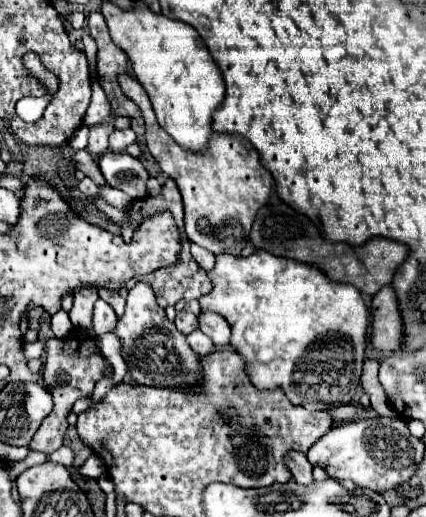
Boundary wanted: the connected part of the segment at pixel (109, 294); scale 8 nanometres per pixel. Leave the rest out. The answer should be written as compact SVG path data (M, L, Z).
M133 283L125 285L123 289L119 291L111 291L111 289L99 289L99 297L103 297L117 313L117 317L123 317L123 309L125 309L125 297L127 297L127 291L131 289Z

